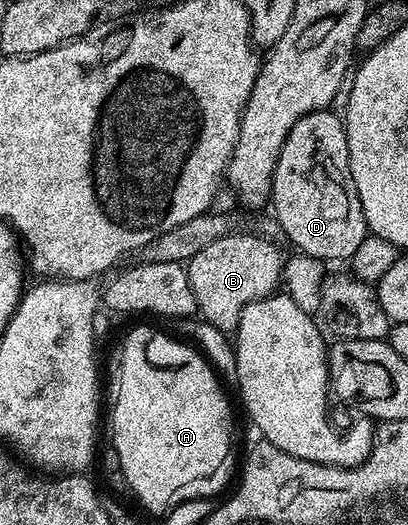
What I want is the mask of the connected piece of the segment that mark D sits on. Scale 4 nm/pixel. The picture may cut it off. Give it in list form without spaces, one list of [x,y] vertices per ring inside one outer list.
[[[313,111],[292,125],[276,161],[270,203],[281,234],[290,238],[294,249],[323,261],[350,261],[360,249],[360,241],[366,239],[368,228],[352,181],[346,124],[341,114],[332,112]]]

